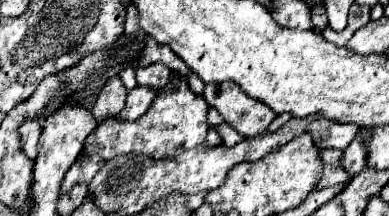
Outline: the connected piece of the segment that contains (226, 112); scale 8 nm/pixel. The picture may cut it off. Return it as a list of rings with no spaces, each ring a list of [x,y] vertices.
[[[234,82],[208,84],[202,96],[208,106],[216,108],[224,122],[238,130],[244,138],[266,134],[270,122],[276,118],[276,114],[266,104],[246,96],[238,86],[234,86]]]

